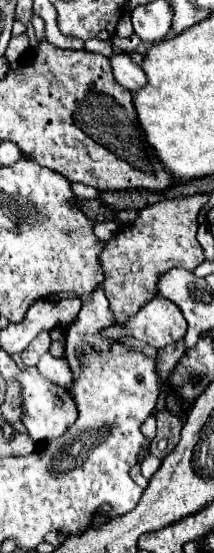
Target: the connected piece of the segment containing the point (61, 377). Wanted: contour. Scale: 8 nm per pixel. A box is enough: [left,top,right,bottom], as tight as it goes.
[38,354,74,388]

